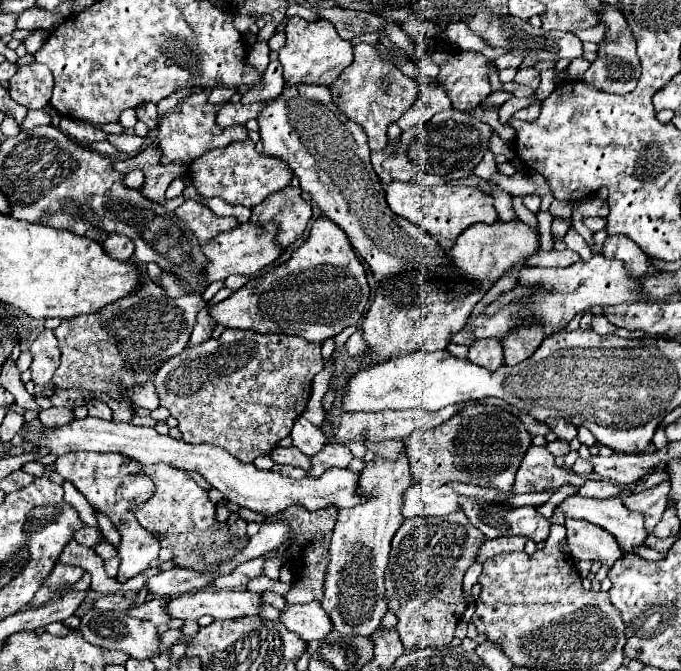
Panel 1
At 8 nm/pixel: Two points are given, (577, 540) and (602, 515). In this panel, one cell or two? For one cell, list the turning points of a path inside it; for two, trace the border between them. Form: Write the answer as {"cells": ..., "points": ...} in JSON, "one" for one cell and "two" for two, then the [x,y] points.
{"cells":"two","points":[[567,517],[585,520],[586,522],[597,524],[600,528],[604,528],[604,530],[607,530],[616,538],[617,545],[620,545],[623,551]]}

